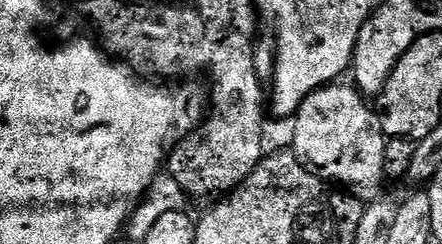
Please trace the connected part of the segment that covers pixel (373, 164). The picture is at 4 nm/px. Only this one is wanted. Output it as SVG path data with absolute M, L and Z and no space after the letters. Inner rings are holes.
M339 83L321 88L309 94L297 107L291 117L291 144L290 150L311 175L317 175L324 182L334 180L336 186L349 190L362 202L376 202L382 196L381 185L385 183L383 171L383 153L385 152L386 138L377 131L373 124L373 115L363 103L363 97L351 85L346 87Z

